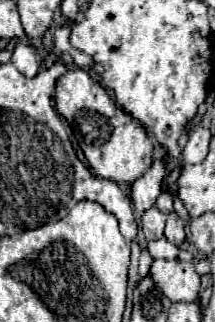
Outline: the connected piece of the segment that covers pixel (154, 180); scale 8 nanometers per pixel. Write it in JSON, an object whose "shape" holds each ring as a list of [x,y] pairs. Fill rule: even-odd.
{"shape":[[[158,158],[158,160],[154,160],[152,168],[132,184],[130,198],[132,198],[132,204],[138,214],[156,206],[156,198],[162,192],[164,180],[168,180],[168,168],[166,168],[166,162]]]}

